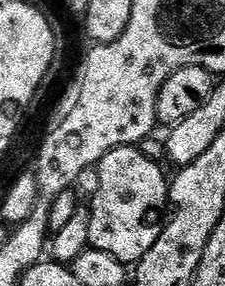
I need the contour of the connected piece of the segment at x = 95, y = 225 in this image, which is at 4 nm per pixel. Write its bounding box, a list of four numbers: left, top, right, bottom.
[89,146,169,265]

